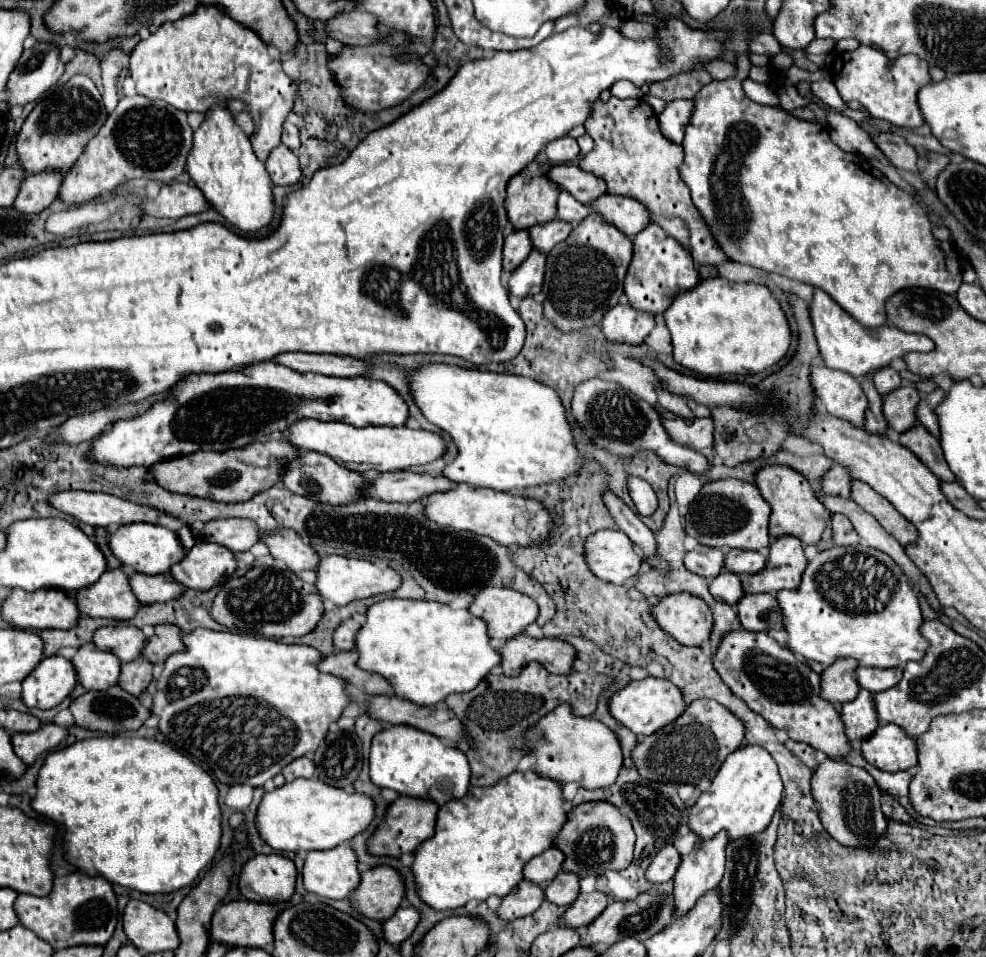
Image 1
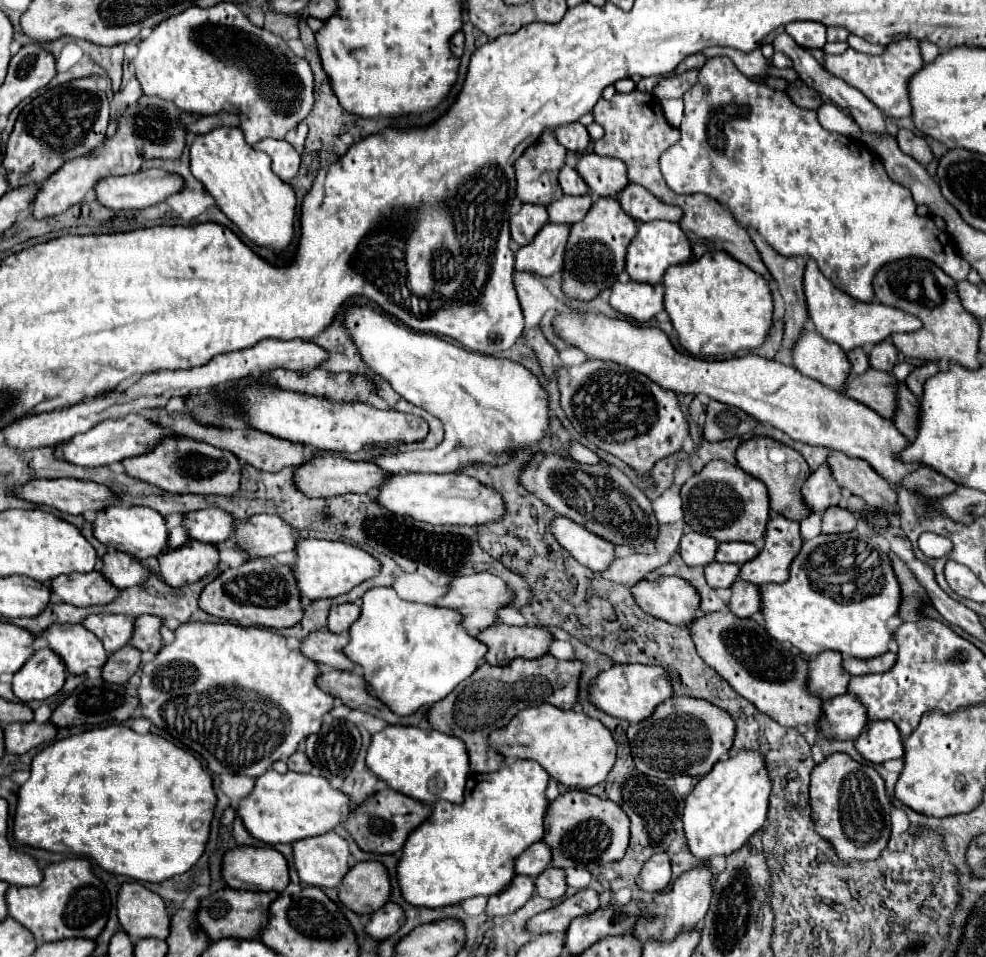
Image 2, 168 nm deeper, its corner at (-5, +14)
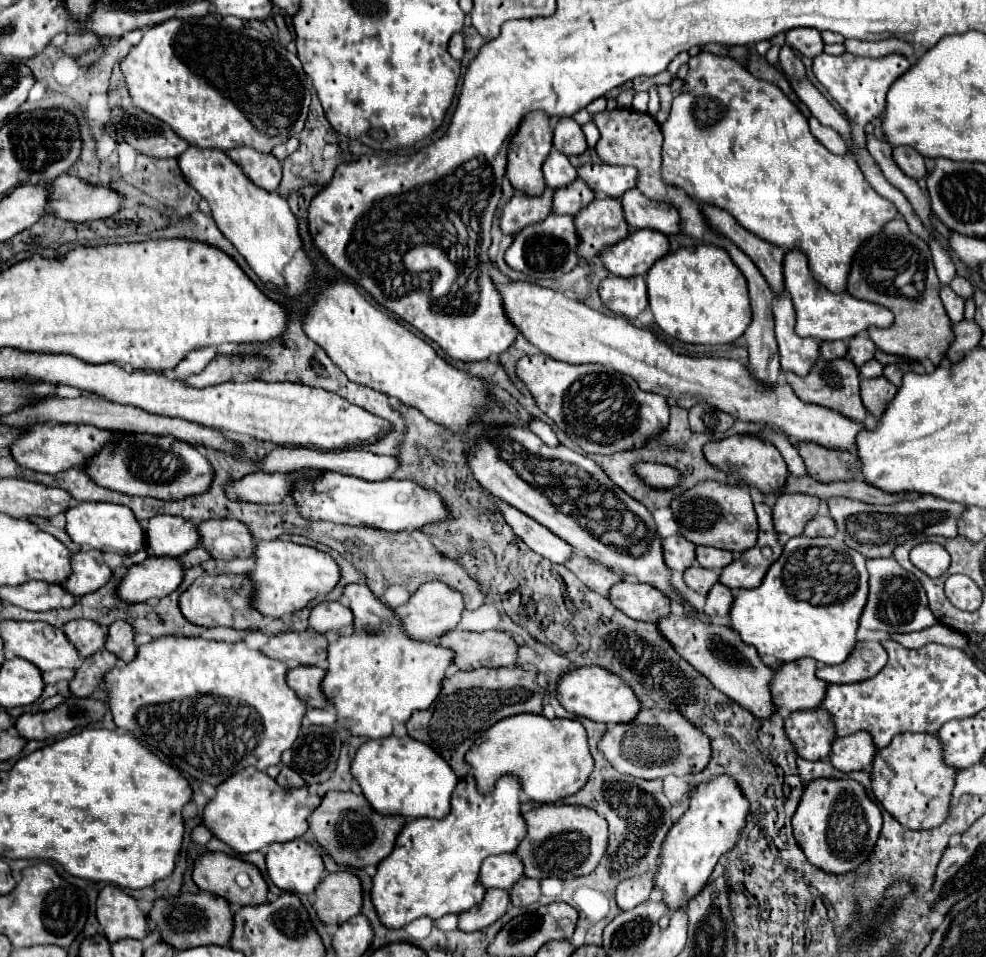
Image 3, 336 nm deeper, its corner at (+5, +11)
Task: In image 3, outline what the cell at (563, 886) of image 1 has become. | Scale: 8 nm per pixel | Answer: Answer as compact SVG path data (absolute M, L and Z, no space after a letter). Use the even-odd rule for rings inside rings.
M522 876L512 892L510 892L510 898L512 898L512 904L514 906L530 906L534 902L538 902L540 898L540 880L532 880L528 876Z

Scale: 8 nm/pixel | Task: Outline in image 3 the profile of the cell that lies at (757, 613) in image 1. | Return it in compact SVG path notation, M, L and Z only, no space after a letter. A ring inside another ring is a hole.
M714 584L712 590L708 592L706 596L706 606L704 606L704 612L710 616L710 618L718 618L718 620L728 620L728 612L730 612L730 606L732 606L732 590L724 584Z

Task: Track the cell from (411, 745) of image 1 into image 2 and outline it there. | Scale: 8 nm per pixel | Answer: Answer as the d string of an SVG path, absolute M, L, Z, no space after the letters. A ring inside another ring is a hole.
M388 725L372 737L366 765L378 779L386 781L390 789L426 805L436 801L464 801L464 785L470 771L466 749L462 749L462 741L454 741L454 737L446 737L434 729Z

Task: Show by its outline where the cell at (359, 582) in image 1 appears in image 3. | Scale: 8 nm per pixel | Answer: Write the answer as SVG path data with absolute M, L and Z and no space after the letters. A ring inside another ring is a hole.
M284 540L258 542L254 558L256 568L250 572L258 588L254 604L264 616L272 618L290 616L302 610L316 596L326 596L340 580L340 566L334 562L334 558L312 546L300 546Z

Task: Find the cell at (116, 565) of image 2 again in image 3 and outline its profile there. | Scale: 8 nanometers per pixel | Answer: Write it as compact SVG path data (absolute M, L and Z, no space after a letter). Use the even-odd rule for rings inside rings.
M88 548L78 554L72 554L72 574L64 586L76 596L84 596L108 584L110 578L112 570L104 562L104 554Z

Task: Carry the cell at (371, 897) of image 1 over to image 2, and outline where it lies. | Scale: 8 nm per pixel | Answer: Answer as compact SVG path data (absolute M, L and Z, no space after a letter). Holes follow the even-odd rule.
M378 861L356 863L338 885L338 899L358 915L378 911L390 899L390 879L386 867Z

